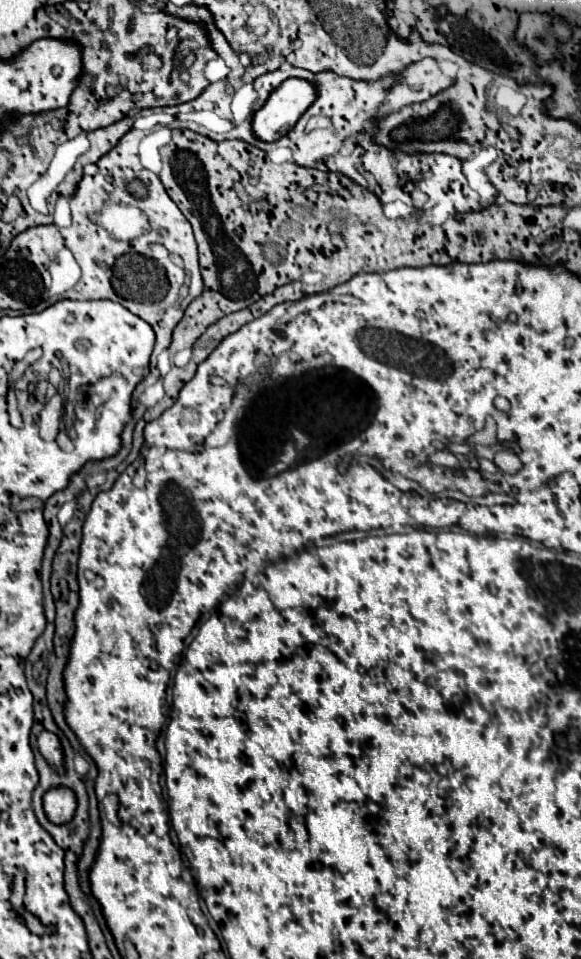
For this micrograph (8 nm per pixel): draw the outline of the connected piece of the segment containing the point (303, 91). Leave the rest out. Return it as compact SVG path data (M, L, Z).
M289 78L271 92L263 108L253 114L253 132L265 140L275 142L287 134L295 122L315 102L317 86L303 78Z

